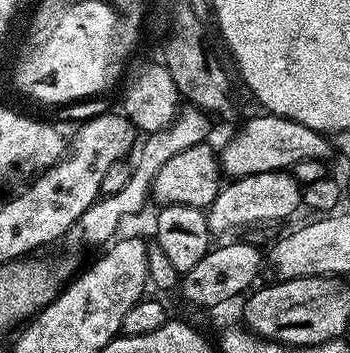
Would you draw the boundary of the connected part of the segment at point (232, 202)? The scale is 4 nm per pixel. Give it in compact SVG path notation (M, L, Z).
M288 171L264 172L233 178L207 209L210 233L229 232L232 228L245 228L248 224L273 224L293 216L302 207L302 185Z

